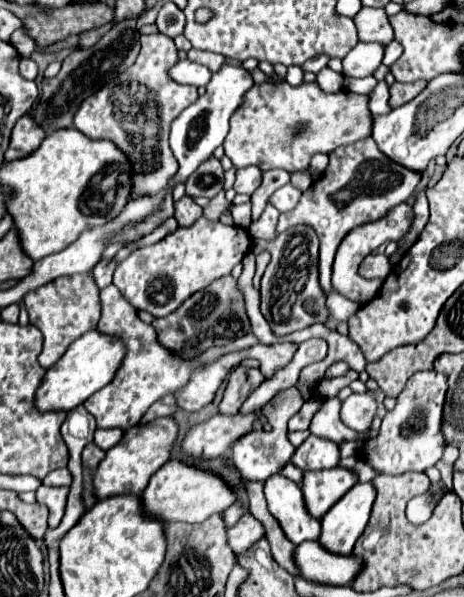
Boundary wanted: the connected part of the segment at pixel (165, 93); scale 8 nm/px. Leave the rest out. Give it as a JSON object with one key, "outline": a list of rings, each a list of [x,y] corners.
{"outline":[[[162,33],[158,35],[142,35],[142,49],[138,59],[134,61],[134,65],[130,69],[126,69],[124,73],[120,73],[114,81],[110,81],[110,85],[104,85],[98,93],[86,97],[86,101],[82,101],[80,109],[74,115],[74,127],[78,131],[82,131],[86,137],[90,139],[112,139],[130,159],[132,167],[134,167],[134,193],[132,197],[136,197],[138,193],[156,193],[162,187],[166,187],[166,183],[170,181],[170,177],[178,171],[178,163],[174,161],[174,155],[168,147],[168,133],[170,133],[170,123],[186,109],[190,107],[196,99],[198,99],[198,91],[192,85],[178,85],[168,77],[168,69],[178,61],[178,49],[174,45],[174,41]]]}

